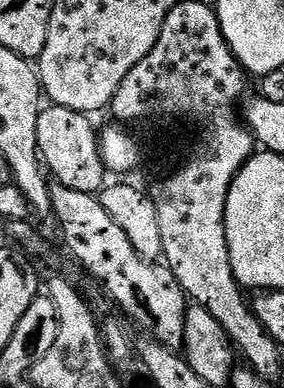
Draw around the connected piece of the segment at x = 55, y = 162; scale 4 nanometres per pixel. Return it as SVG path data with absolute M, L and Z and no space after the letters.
M50 104L42 108L37 128L37 151L56 184L71 187L71 191L97 195L106 184L107 170L101 158L99 129L93 126L93 121L90 114L71 111L67 107Z

